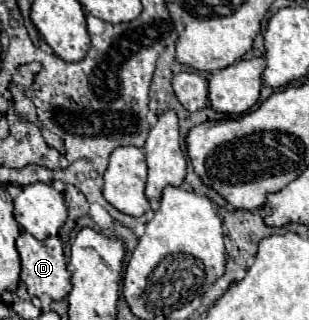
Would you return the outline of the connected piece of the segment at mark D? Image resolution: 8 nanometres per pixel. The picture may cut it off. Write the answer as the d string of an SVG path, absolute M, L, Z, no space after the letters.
M21 232L21 236L17 238L17 252L21 256L21 280L27 284L29 296L37 296L37 298L47 296L57 302L69 294L71 282L69 282L69 272L65 268L65 256L59 238L37 240L31 234Z

